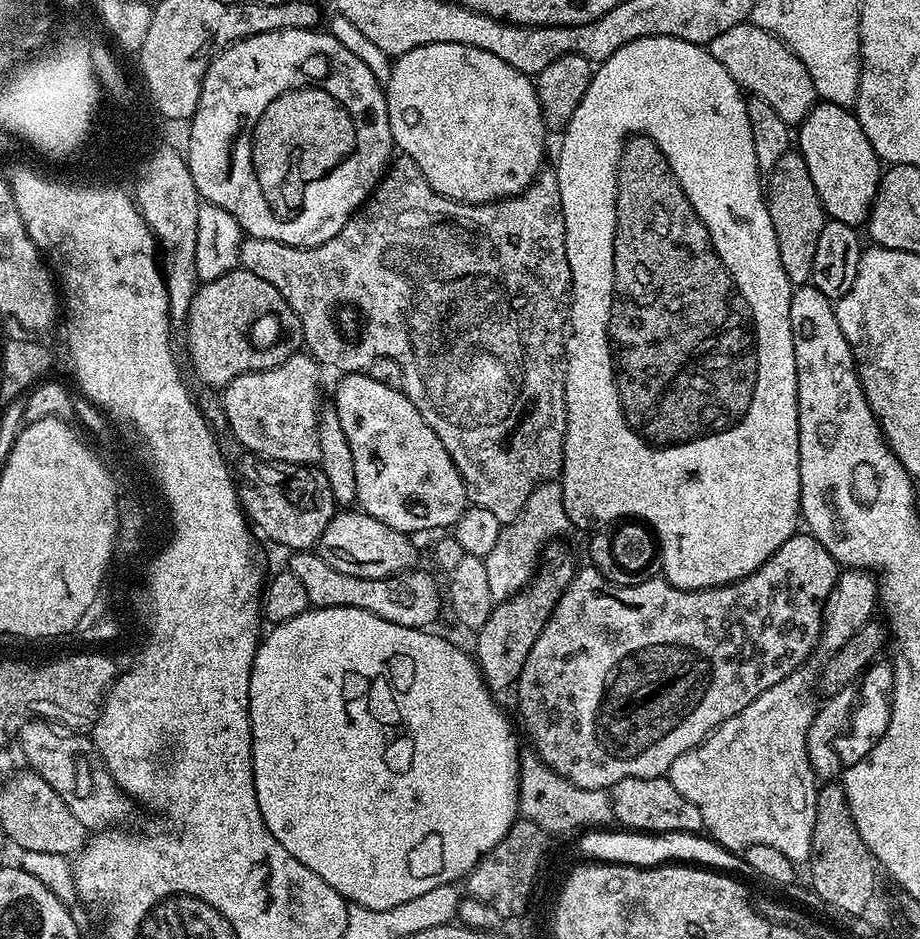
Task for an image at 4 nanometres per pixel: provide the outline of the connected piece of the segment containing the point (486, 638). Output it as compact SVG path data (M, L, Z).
M553 542L545 547L542 559L534 573L534 579L512 595L509 600L499 601L493 607L486 626L476 633L476 652L474 659L479 666L489 688L493 693L501 694L513 687L520 679L520 671L526 662L526 654L530 654L530 646L538 642L538 634L556 607L561 591L569 579L576 575L578 564L572 561L564 542Z

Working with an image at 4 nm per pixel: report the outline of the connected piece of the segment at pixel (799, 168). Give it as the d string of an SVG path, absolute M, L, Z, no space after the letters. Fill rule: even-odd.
M789 150L782 154L782 158L778 158L778 166L767 173L766 199L770 222L774 222L774 234L778 238L778 258L782 258L782 270L786 270L786 278L794 286L807 285L812 278L818 234L822 234L826 213L818 198L818 190L814 190L810 170L806 170L806 162L799 151Z

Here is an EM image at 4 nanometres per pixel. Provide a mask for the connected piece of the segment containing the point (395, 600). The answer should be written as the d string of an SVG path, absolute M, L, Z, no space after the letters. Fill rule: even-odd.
M296 550L286 564L287 571L294 574L306 589L306 598L313 608L333 608L346 606L358 610L370 610L378 614L378 618L386 618L386 622L394 622L407 628L427 629L436 620L442 606L442 589L435 584L431 571L416 572L409 570L399 572L386 578L354 578L354 574L342 574L342 570L334 570L330 562L326 562L315 551Z

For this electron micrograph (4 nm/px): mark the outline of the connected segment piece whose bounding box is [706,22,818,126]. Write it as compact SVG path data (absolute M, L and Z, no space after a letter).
M745 22L734 26L718 34L718 38L714 38L706 47L710 55L726 66L730 78L734 78L745 93L770 102L782 122L799 126L807 118L808 111L816 107L818 97L806 66L778 36L762 30L757 24Z

